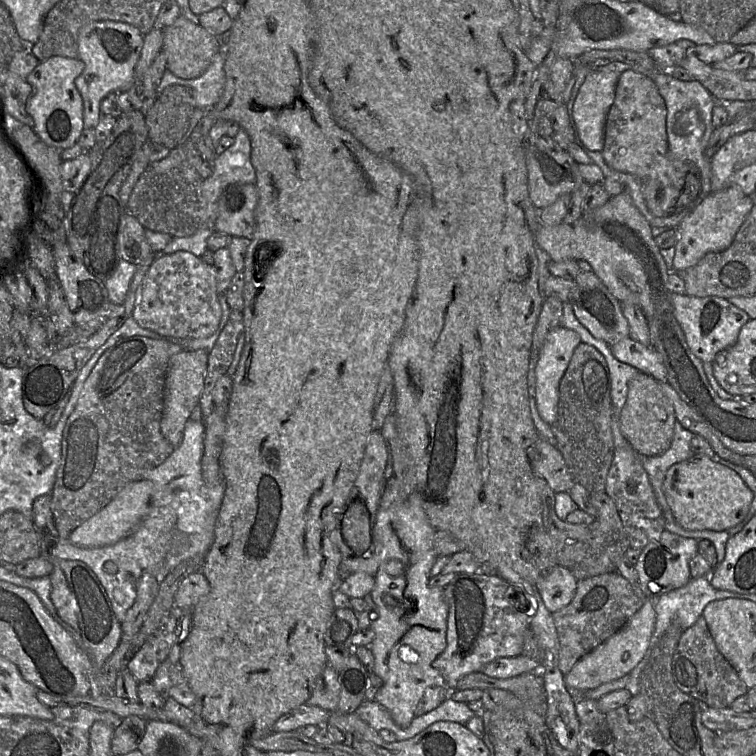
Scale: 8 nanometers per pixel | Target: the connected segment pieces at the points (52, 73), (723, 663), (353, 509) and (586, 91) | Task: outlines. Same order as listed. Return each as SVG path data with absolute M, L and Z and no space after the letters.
M52 56L40 61L26 78L31 86L31 94L26 102L26 111L34 120L33 131L47 145L63 150L75 145L78 141L83 126L83 100L75 86L75 79L82 73L84 63L77 58Z
M703 615L681 635L673 656L672 673L675 684L681 691L713 708L730 707L735 699L747 694L748 691L747 686L741 680L734 667L716 647Z
M354 501L342 521L342 533L348 546L355 552L364 552L372 542L372 521L365 504Z
M590 70L580 90L577 91L573 103L566 104L570 126L574 130L575 141L580 147L600 152L604 149L606 119L615 100L616 86L621 73Z

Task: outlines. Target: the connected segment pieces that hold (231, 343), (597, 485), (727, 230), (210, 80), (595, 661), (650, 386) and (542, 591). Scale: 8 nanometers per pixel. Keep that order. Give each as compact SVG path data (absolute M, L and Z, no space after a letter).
M230 309L227 323L219 334L217 341L208 354L208 364L203 392L199 401L202 420L214 411L213 389L217 380L227 374L237 346L238 338L244 333L243 313Z
M580 342L575 348L565 374L560 381L558 417L551 426L557 440L556 446L562 453L575 483L581 484L589 493L606 490L606 479L615 450L611 416L611 378L607 361L597 348Z
M730 186L710 192L695 208L690 211L676 228L678 240L672 269L682 271L697 264L707 253L727 249L734 241L740 226L751 211L755 199L745 194L738 186Z
M219 51L210 61L205 71L196 78L179 78L175 76L167 68L163 73L161 81L156 89L157 96L163 92L163 90L173 84L180 84L187 86L192 93L195 100L196 109L210 110L219 100L225 85L225 72L224 72L225 56L224 51Z
M653 600L644 605L610 638L584 655L565 675L567 686L580 691L595 689L602 684L615 681L631 672L644 658L654 631L656 611Z
M639 371L628 383L627 399L620 412L622 435L639 455L657 456L670 447L676 421L674 406L662 389L662 382Z
M558 564L539 578L536 588L547 610L556 613L573 600L577 584L578 580L573 573Z

